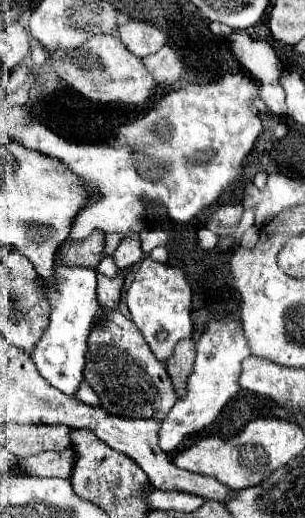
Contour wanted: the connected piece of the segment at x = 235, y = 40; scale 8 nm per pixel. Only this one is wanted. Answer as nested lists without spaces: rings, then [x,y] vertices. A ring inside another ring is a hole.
[[[232,31],[228,37],[232,45],[232,53],[236,59],[250,71],[254,73],[256,79],[262,83],[278,83],[278,75],[282,71],[272,47],[266,41],[256,41],[248,37],[246,31]]]

